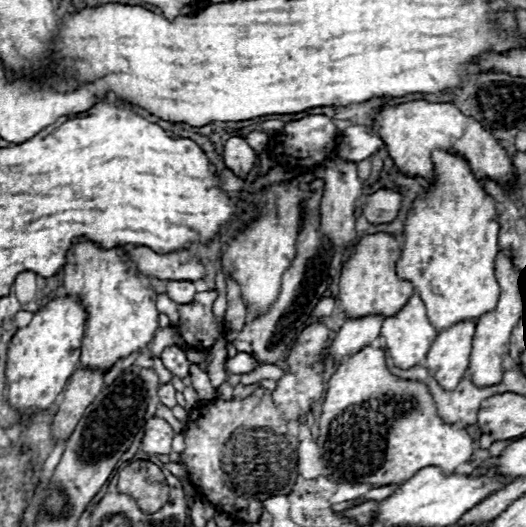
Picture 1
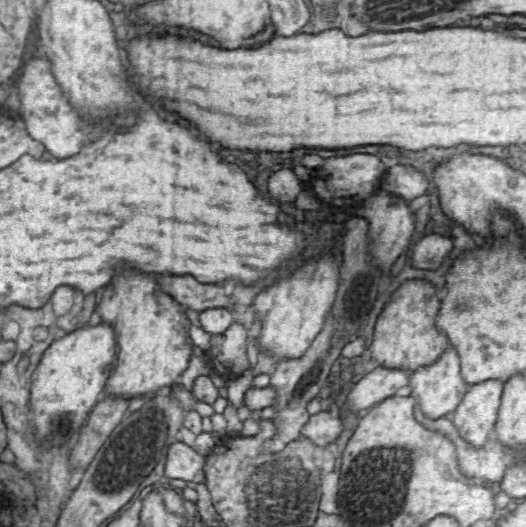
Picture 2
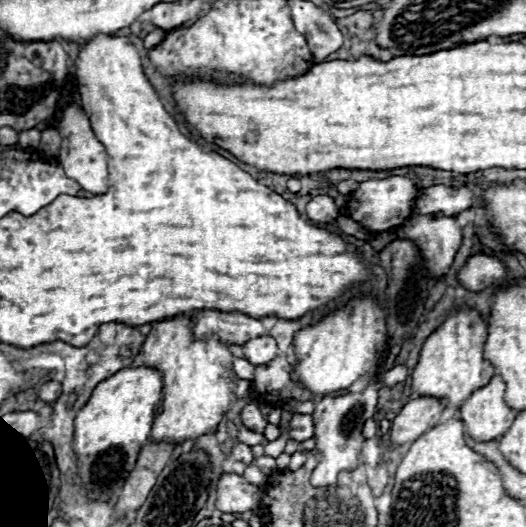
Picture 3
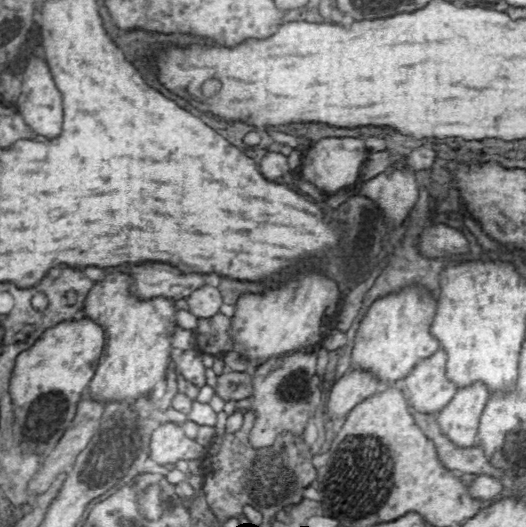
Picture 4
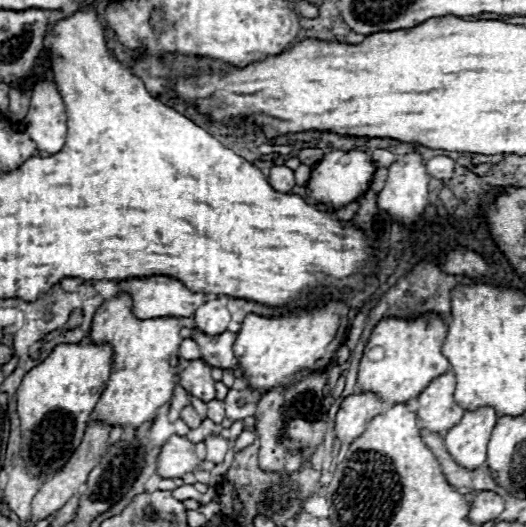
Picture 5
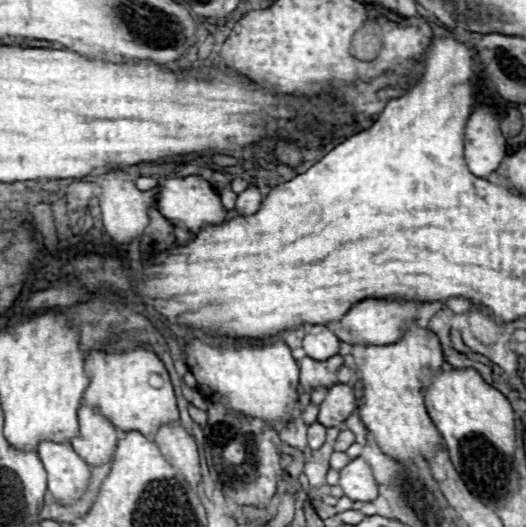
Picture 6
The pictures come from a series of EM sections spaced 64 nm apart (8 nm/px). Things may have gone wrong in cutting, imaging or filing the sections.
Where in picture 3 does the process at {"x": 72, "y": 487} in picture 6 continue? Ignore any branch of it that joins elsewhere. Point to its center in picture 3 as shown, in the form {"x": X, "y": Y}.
{"x": 521, "y": 446}

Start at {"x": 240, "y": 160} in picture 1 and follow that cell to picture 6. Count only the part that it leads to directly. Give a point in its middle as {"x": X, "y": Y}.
{"x": 248, "y": 200}

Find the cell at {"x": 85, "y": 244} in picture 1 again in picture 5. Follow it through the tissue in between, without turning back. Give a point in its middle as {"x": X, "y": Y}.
{"x": 145, "y": 353}

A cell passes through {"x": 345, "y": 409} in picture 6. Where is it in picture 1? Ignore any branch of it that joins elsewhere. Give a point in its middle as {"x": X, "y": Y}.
{"x": 174, "y": 359}

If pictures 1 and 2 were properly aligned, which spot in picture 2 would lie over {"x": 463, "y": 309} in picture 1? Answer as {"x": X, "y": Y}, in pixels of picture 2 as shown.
{"x": 496, "y": 360}

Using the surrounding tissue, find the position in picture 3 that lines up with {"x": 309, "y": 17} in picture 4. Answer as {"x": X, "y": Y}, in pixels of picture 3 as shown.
{"x": 347, "y": 58}

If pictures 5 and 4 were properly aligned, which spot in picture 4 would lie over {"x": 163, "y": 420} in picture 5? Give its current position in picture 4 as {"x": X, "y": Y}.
{"x": 153, "y": 404}

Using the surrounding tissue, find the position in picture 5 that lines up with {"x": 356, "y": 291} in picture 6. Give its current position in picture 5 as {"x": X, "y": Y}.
{"x": 175, "y": 267}

